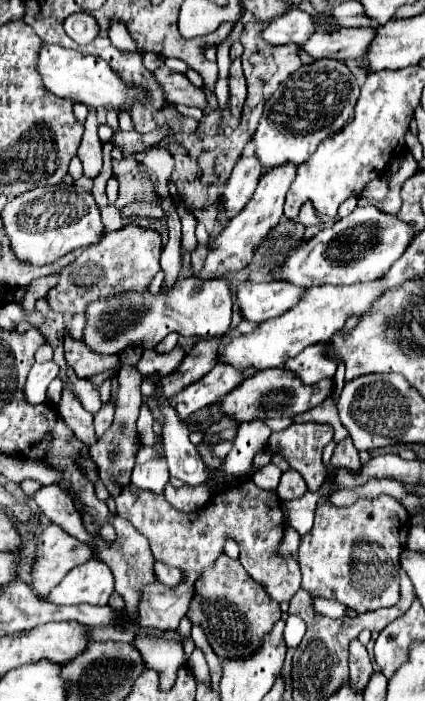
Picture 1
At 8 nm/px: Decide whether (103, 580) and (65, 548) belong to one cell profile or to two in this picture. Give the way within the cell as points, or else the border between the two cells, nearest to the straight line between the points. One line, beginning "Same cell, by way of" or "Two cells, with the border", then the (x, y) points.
Two cells, with the border (46, 597), (73, 568), (88, 562), (95, 556)

